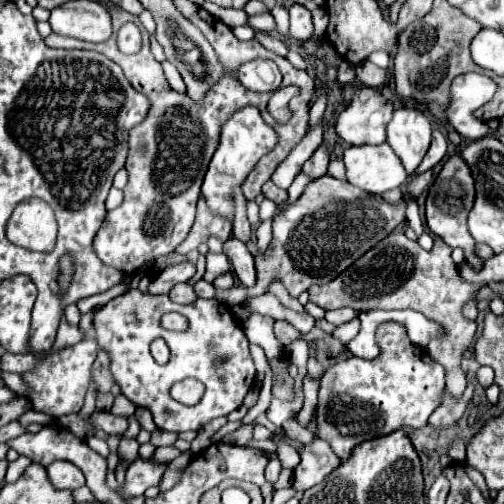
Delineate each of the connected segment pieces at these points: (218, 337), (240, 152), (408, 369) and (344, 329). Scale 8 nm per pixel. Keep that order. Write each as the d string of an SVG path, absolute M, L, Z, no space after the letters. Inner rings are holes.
M137 289L127 291L111 299L105 307L95 309L93 327L97 343L111 357L111 373L121 387L121 393L139 407L147 407L153 413L153 421L163 431L199 431L205 423L215 417L229 415L241 407L247 391L255 381L255 365L249 355L249 341L239 327L237 319L227 305L215 299L197 299L191 305L171 303L167 295L143 295ZM167 311L177 311L189 319L185 333L167 333L159 327L159 317ZM157 337L163 337L171 349L169 365L161 367L151 357L149 345ZM217 357L225 357L225 365L213 365ZM195 377L205 385L203 399L193 405L181 405L169 395L169 387L175 381Z
M253 105L237 109L221 127L221 137L219 137L219 147L209 163L201 193L207 201L207 205L217 211L219 215L231 219L231 201L233 201L233 187L245 181L249 171L257 165L257 161L269 153L277 143L275 131L261 119L259 109Z
M383 323L377 329L381 339L381 355L375 359L349 357L331 365L319 383L317 403L317 435L327 441L333 453L347 461L357 445L397 429L421 429L429 415L441 403L445 389L445 371L435 363L423 347L413 345L405 329L397 323Z
M353 319L353 321L349 321L349 323L339 325L333 335L335 335L341 343L347 343L347 341L351 341L353 337L359 335L359 329L361 329L361 327L359 327L359 319Z

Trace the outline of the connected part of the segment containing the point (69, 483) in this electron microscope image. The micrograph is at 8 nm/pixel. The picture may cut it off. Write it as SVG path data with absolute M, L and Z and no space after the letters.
M55 461L47 467L49 481L55 489L79 489L85 485L83 473L67 461Z

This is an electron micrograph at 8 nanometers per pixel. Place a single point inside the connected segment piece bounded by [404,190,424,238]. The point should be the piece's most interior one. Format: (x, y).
(413, 217)

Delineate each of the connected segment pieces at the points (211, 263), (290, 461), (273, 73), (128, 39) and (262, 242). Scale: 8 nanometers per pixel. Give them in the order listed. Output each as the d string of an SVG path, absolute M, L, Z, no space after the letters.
M207 253L207 271L205 271L203 279L209 283L213 283L213 279L221 273L229 271L229 261L225 253Z
M279 443L279 459L281 459L281 463L285 465L285 467L295 467L295 463L300 462L300 457L297 455L297 451L295 449L291 449L291 447L287 447L287 445L281 445Z
M253 59L233 71L235 79L253 91L275 91L281 85L281 73L273 61Z
M125 23L117 33L117 45L119 45L119 49L133 49L133 43L137 43L137 49L139 49L141 33L139 33L137 25Z
M271 221L261 223L261 225L259 225L259 229L257 229L255 233L257 233L257 245L259 245L259 249L267 247L267 245L269 245L269 241L271 241Z

